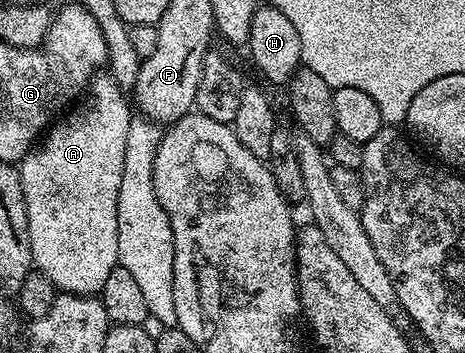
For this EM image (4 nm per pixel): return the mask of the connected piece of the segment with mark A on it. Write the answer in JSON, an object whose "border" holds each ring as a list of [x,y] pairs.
{"border":[[[98,74],[89,81],[89,87],[76,108],[77,112],[70,111],[66,120],[58,119],[44,133],[43,143],[30,150],[24,160],[20,161],[19,171],[27,206],[27,230],[33,268],[51,278],[58,292],[70,292],[76,296],[97,296],[103,282],[107,282],[107,274],[119,267],[117,203],[119,186],[123,182],[127,130],[135,116],[126,93],[109,74]]]}

